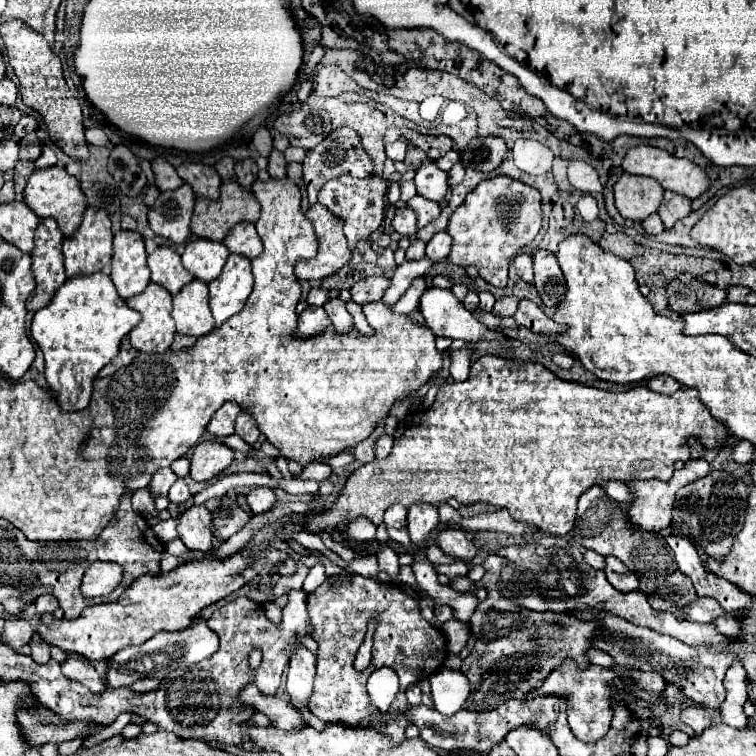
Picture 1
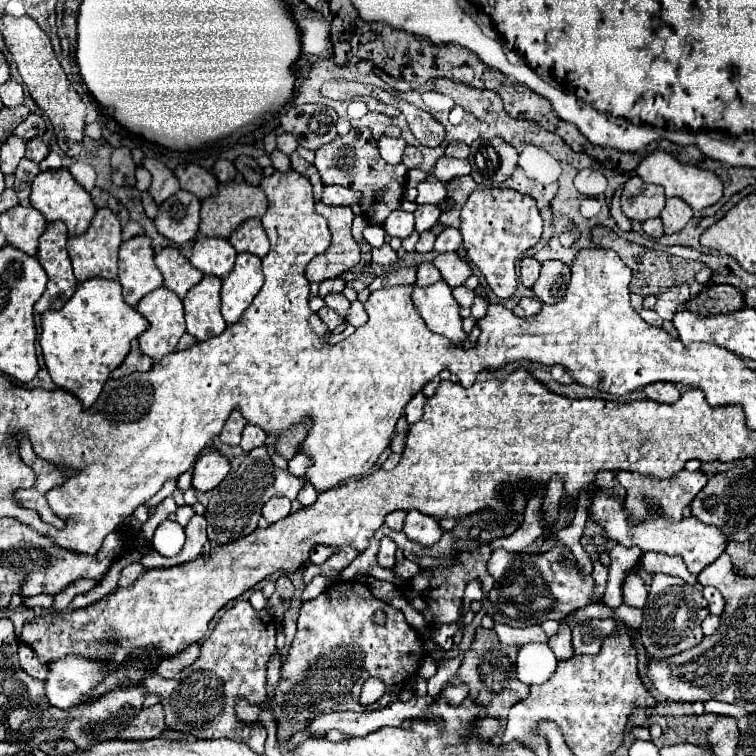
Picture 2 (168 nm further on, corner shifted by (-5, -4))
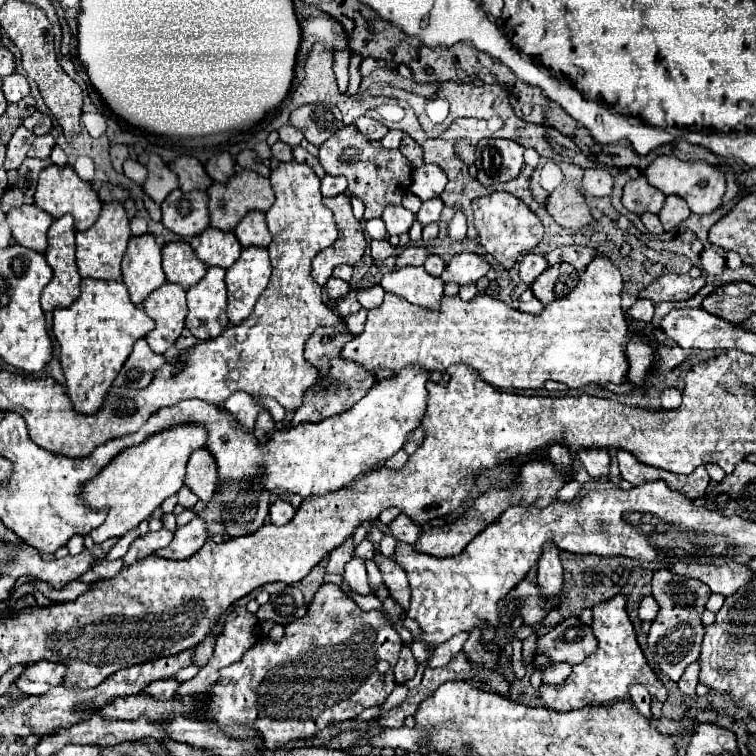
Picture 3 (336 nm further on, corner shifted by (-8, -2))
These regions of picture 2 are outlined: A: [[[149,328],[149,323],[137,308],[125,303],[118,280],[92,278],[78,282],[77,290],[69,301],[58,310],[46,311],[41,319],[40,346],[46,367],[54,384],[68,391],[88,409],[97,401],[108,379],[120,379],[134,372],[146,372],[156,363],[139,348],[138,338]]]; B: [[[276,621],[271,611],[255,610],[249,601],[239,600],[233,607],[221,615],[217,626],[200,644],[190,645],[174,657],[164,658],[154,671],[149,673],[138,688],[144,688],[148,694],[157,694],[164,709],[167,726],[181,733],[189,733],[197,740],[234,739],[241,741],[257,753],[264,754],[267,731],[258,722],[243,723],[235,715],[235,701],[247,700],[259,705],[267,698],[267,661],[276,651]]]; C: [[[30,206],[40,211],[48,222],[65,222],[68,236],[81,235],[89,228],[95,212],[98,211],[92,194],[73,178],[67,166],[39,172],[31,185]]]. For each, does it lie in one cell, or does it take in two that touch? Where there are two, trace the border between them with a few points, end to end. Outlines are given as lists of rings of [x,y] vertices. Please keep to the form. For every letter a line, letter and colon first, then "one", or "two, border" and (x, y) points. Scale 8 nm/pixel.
A: two, border (137, 340), (134, 339), (131, 342), (128, 353), (109, 375), (110, 377)
B: two, border (200, 643), (199, 655), (188, 666), (172, 677), (167, 678), (154, 671)
C: one

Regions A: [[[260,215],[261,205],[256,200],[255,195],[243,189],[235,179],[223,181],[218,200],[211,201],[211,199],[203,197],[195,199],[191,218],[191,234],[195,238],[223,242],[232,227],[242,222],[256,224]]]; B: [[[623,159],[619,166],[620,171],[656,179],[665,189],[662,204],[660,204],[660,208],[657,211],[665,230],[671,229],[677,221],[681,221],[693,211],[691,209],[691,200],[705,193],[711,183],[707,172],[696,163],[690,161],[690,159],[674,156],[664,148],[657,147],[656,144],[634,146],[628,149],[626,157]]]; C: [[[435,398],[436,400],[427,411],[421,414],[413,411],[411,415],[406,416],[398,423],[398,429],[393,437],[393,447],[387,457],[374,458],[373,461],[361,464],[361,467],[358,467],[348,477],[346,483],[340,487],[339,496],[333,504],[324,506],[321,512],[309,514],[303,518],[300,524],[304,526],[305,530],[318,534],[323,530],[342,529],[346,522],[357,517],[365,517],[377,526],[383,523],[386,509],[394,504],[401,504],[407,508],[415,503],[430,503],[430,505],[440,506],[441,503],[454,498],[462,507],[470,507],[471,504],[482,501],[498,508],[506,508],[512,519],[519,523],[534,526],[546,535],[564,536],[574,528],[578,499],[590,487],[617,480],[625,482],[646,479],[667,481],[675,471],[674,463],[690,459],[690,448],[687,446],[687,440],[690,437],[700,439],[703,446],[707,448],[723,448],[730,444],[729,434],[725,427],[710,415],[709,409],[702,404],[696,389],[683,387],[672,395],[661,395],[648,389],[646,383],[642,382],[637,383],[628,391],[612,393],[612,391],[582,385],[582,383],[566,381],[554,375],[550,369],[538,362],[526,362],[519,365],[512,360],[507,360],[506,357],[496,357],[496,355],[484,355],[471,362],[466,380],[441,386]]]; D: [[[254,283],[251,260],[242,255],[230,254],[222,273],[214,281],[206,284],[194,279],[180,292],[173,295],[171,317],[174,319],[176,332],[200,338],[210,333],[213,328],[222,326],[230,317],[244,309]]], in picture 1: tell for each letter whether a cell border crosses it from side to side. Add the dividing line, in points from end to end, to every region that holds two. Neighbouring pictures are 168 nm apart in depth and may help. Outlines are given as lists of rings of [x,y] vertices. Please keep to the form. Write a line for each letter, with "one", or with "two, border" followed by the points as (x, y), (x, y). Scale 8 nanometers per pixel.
A: one
B: two, border (665, 190), (673, 190), (691, 199)
C: one
D: two, border (207, 284), (208, 306), (214, 327)

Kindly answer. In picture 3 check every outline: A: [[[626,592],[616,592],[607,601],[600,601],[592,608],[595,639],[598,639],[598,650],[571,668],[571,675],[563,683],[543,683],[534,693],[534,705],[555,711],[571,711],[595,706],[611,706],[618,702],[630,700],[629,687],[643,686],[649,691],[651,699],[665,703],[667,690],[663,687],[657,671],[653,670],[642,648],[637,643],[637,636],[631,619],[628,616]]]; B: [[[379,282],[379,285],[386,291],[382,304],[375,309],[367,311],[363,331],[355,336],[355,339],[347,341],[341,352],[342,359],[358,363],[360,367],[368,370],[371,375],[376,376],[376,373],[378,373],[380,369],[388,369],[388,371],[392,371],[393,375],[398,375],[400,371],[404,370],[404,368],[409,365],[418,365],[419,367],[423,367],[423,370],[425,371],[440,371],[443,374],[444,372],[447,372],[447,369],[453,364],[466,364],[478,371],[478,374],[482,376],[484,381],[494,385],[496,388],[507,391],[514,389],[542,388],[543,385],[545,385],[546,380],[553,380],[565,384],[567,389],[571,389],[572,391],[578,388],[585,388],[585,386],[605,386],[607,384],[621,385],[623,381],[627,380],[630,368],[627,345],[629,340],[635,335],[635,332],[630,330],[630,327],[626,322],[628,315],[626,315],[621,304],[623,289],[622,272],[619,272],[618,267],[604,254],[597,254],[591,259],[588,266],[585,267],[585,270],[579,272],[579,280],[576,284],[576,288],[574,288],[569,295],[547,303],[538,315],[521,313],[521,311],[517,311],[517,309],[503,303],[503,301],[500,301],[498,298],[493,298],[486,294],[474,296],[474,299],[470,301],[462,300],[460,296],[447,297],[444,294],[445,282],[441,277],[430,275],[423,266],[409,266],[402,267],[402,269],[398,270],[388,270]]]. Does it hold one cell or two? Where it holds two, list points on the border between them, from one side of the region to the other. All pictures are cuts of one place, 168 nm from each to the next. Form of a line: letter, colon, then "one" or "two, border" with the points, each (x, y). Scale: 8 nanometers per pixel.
A: one
B: two, border (386, 291), (394, 292), (413, 304), (432, 310), (438, 309), (441, 299), (445, 296)

